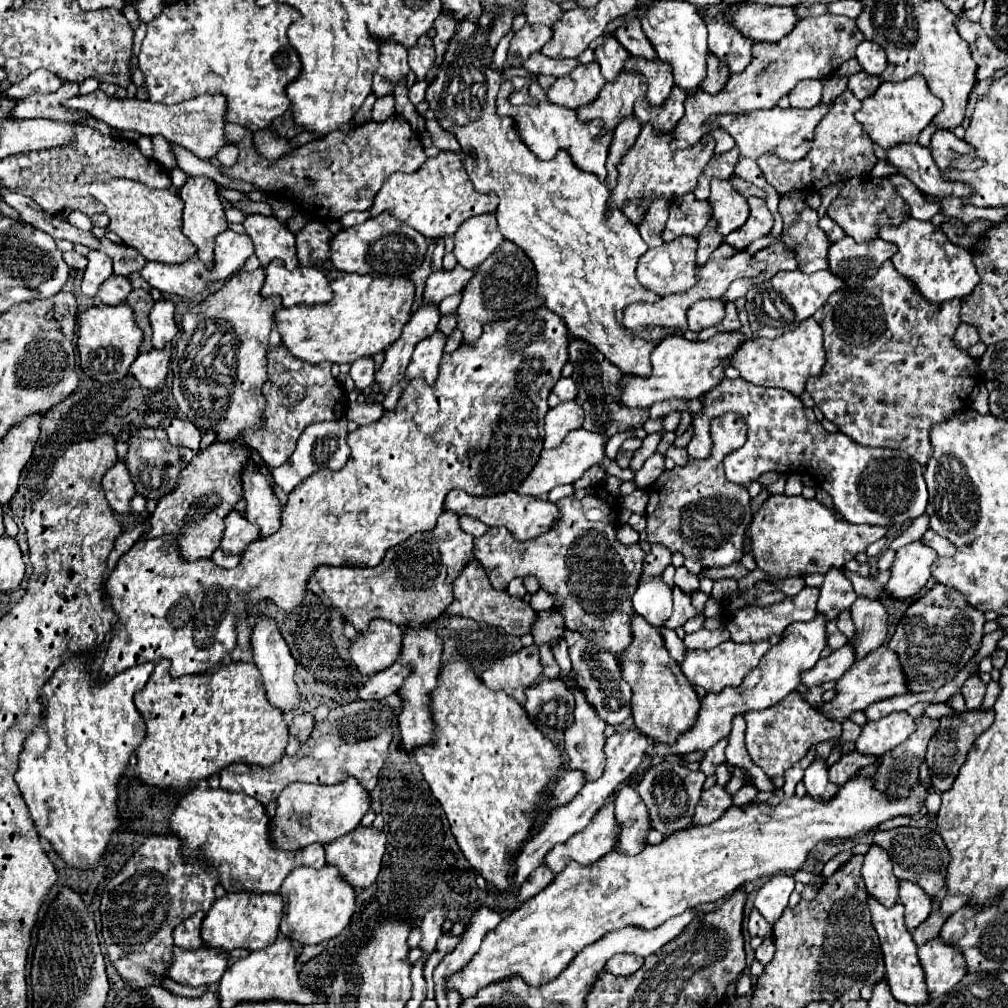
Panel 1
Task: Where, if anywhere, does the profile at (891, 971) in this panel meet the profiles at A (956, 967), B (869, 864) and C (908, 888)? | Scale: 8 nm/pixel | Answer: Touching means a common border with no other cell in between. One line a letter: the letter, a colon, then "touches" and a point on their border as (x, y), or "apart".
A: touches (923, 973)
B: touches (880, 902)
C: touches (903, 916)

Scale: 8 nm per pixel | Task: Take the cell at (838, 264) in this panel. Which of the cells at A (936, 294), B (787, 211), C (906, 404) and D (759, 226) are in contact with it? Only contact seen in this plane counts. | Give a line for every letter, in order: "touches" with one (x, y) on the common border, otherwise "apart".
A: touches (889, 241)
B: touches (826, 256)
C: touches (870, 277)
D: apart

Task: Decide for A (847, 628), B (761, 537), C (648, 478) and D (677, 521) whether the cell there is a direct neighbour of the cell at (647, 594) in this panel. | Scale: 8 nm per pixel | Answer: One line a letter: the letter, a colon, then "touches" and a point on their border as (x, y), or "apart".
A: apart
B: apart
C: apart
D: apart

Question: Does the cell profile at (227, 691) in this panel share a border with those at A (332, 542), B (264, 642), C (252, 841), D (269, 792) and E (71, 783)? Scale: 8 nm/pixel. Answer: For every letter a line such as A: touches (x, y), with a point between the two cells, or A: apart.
A: touches (184, 675)
B: touches (265, 690)
C: touches (188, 790)
D: touches (252, 764)
E: touches (140, 713)

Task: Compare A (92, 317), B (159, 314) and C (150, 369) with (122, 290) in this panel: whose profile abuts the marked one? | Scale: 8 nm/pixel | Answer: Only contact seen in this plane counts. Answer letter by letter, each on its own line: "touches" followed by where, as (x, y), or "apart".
A: touches (111, 305)
B: apart
C: apart

